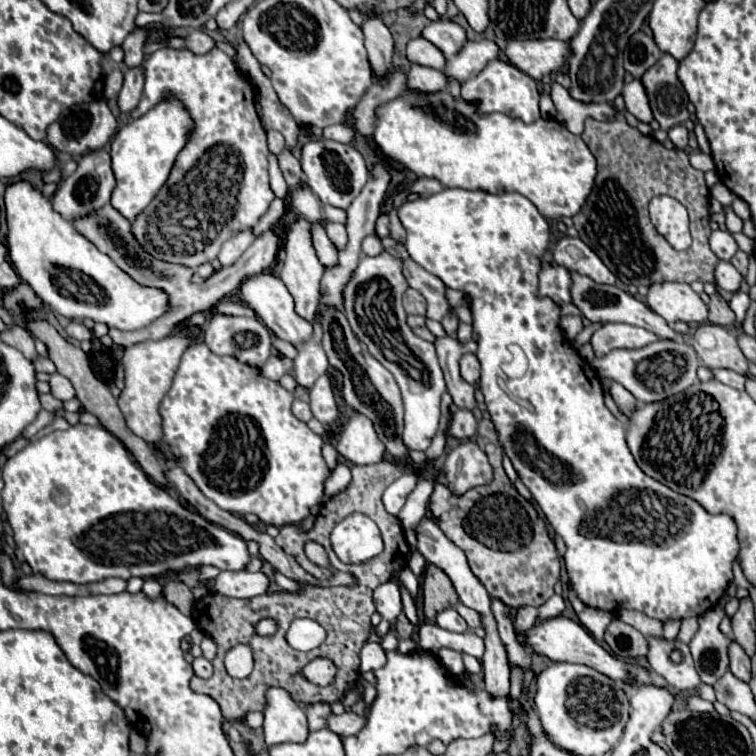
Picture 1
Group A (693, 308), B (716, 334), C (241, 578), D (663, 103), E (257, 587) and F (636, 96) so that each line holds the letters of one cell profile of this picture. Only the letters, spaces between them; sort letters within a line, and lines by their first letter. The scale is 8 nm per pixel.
A
B
C E
D
F

